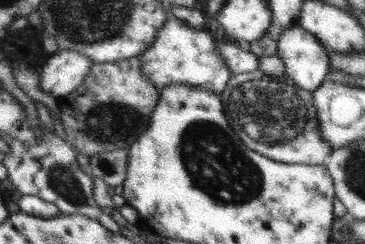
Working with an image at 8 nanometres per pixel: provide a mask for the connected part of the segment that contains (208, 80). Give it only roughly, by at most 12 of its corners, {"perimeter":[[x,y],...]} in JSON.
{"perimeter":[[170,16],[138,57],[158,89],[220,94],[233,74],[217,38]]}

